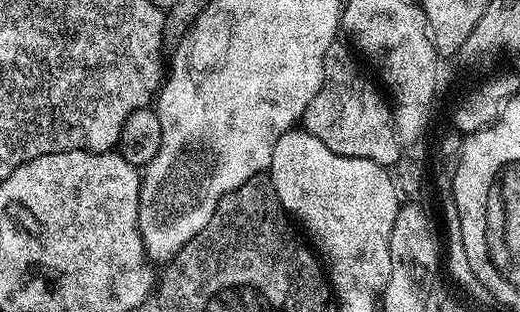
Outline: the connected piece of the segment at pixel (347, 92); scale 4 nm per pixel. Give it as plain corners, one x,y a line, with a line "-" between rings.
344,39
333,40
331,46
327,46
327,54
323,58
323,82
319,94
315,94
315,98
311,98
305,111
304,131
319,138
319,142
323,142
323,146
327,146
327,150
335,150
335,154
343,154
347,158
367,158
376,164
393,166
403,151
402,137
398,136
397,125
393,123
393,109
390,101
383,95
382,89
376,83
373,85
361,73
356,58
358,59
354,49

